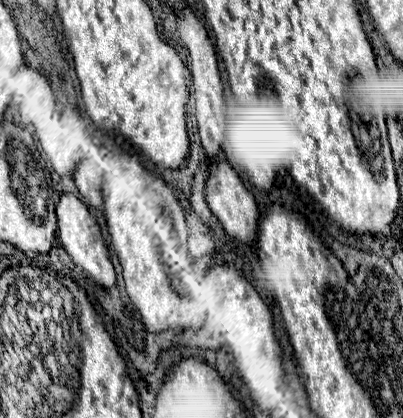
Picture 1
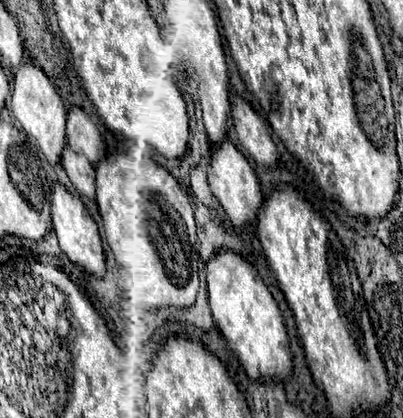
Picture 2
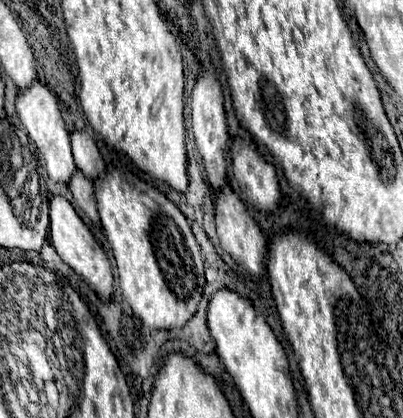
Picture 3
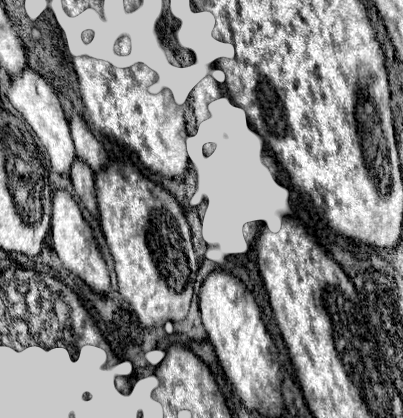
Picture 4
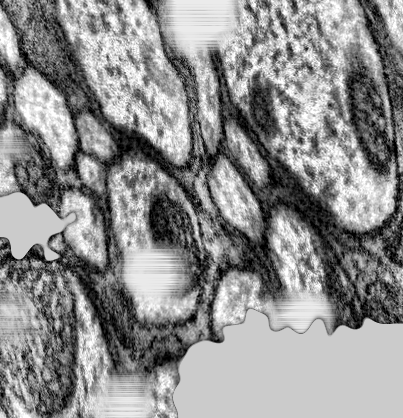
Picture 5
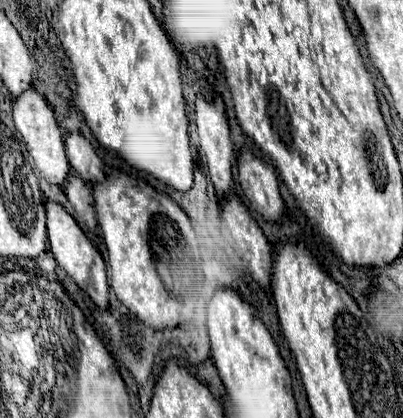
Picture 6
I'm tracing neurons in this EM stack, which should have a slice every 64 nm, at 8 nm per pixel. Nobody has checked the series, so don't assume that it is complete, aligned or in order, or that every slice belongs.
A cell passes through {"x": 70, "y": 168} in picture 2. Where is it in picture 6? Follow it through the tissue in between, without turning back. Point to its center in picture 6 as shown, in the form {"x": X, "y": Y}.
{"x": 76, "y": 191}

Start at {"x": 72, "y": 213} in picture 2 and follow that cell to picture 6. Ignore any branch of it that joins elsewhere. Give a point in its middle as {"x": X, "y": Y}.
{"x": 74, "y": 252}

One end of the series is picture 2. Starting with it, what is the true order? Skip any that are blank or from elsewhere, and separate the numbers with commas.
2, 5, 1, 4, 3, 6

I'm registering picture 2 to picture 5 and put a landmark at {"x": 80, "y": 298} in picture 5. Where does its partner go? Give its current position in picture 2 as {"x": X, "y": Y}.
{"x": 79, "y": 309}

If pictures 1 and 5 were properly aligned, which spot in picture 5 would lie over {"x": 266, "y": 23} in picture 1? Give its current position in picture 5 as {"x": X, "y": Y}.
{"x": 262, "y": 39}

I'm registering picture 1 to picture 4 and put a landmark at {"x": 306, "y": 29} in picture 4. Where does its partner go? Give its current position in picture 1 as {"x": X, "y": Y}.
{"x": 303, "y": 28}

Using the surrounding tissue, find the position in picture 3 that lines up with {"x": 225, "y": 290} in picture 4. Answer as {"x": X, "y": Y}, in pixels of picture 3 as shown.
{"x": 236, "y": 304}

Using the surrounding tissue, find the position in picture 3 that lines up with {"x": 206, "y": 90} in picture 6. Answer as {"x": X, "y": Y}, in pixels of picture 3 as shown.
{"x": 202, "y": 84}

